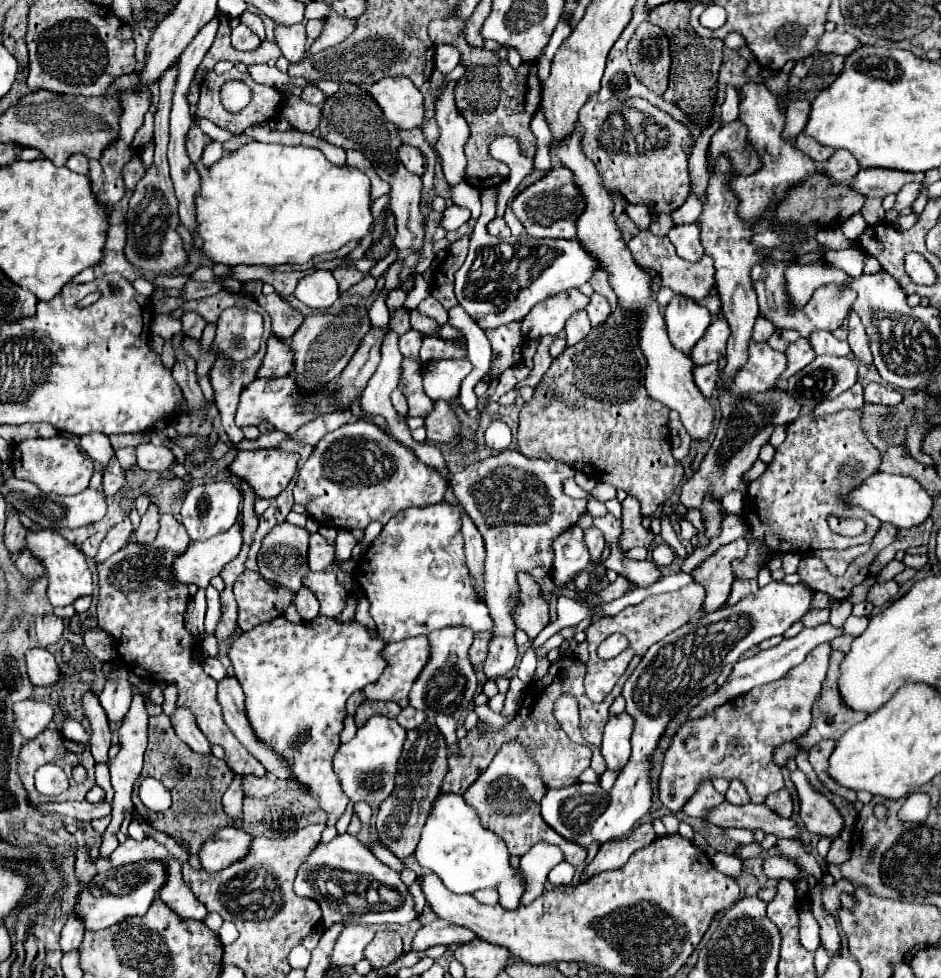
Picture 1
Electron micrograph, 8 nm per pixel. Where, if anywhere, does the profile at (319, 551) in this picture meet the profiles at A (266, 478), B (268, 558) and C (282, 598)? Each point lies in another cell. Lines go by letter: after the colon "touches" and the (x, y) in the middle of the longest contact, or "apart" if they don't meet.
A: apart
B: touches (306, 553)
C: apart

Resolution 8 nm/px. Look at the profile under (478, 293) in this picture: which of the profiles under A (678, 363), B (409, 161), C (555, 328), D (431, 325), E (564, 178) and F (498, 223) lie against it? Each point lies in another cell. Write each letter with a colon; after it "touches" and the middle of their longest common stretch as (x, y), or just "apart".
A: touches (587, 252)
B: apart
C: touches (547, 298)
D: apart
E: touches (549, 237)
F: touches (495, 235)

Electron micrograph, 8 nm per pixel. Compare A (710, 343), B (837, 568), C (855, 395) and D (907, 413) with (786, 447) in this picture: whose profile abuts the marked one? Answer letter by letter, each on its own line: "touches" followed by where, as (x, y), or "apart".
A: apart
B: touches (839, 549)
C: touches (835, 412)
D: touches (866, 435)

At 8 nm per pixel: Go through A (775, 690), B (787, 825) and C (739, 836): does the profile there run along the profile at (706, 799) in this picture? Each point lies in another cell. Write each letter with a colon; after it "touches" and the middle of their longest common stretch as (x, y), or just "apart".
A: touches (694, 791)
B: touches (711, 808)
C: apart

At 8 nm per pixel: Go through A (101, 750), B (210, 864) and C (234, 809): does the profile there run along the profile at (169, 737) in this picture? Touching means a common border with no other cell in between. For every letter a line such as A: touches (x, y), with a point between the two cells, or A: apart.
A: apart
B: touches (203, 842)
C: touches (221, 801)

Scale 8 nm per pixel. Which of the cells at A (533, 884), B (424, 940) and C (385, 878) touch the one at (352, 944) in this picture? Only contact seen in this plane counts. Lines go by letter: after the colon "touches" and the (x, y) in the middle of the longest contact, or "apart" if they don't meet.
A: apart
B: apart
C: touches (365, 923)

